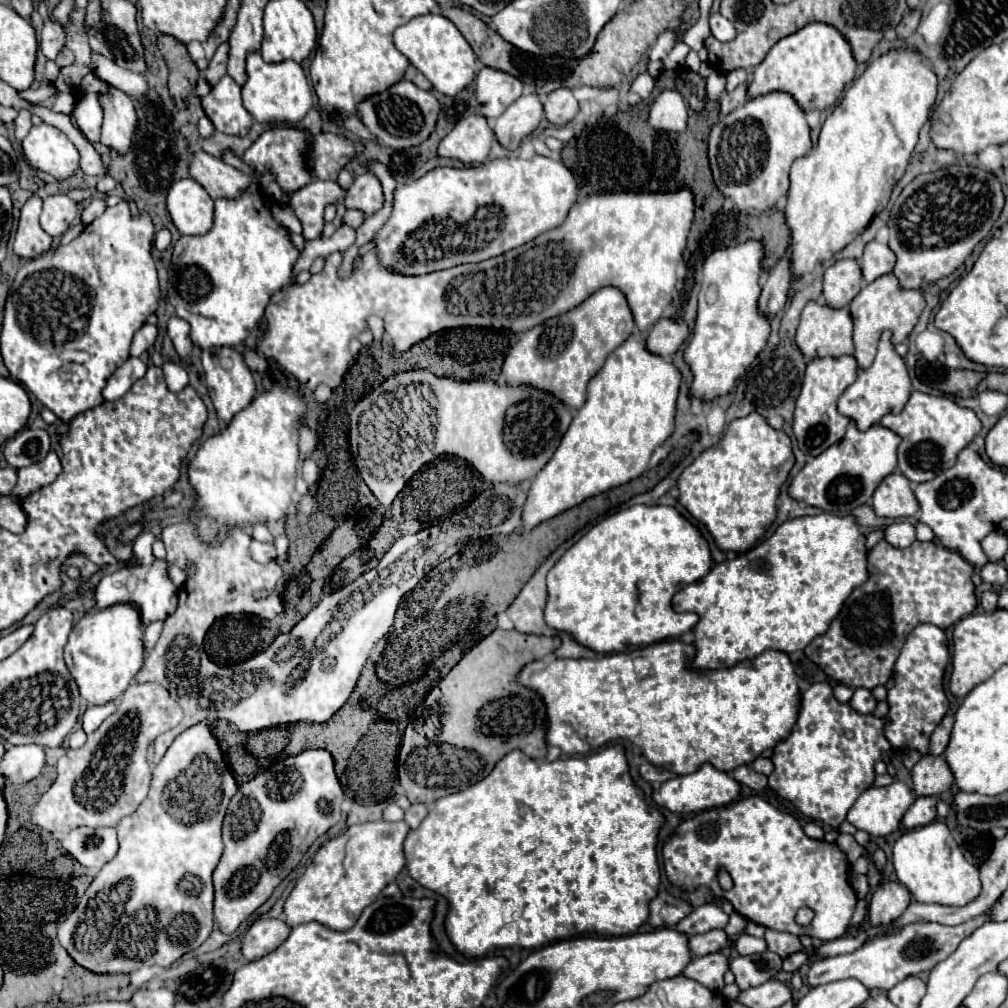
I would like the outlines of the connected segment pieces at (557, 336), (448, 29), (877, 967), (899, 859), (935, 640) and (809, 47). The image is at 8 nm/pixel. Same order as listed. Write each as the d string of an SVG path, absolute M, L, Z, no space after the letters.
M602 287L578 307L524 331L520 341L506 355L502 375L510 385L526 383L546 389L570 409L580 409L586 401L590 377L602 369L606 357L634 333L634 329L634 317L624 293L614 287Z
M420 15L394 31L394 45L442 95L458 95L476 77L476 55L456 25L442 15Z
M990 911L966 921L962 925L956 925L956 927L944 927L938 923L912 923L900 931L894 931L888 935L878 935L878 937L866 941L854 953L814 961L808 971L808 985L818 987L824 983L852 977L852 979L858 979L862 985L866 985L866 989L886 989L888 991L902 979L922 973L922 971L930 971L934 965L944 961L950 953L954 953L954 949L960 945L962 939L966 939L970 933L974 933L974 929L978 929L980 925L984 925L988 921L988 915L990 915Z
M934 821L924 827L902 833L902 837L898 837L898 841L894 843L892 851L898 881L910 891L910 895L918 903L940 903L962 907L974 901L978 893L982 893L978 869L964 859L956 839L944 825L944 821Z
M918 625L906 639L900 657L896 659L894 687L888 691L888 725L884 735L894 749L918 749L922 755L928 753L928 739L936 725L948 711L948 699L942 689L944 669L948 665L948 645L942 629L934 625Z
M812 21L792 35L780 39L766 55L766 59L754 69L750 83L750 95L764 95L770 91L790 93L804 111L834 107L848 83L856 73L856 59L850 43L832 25Z

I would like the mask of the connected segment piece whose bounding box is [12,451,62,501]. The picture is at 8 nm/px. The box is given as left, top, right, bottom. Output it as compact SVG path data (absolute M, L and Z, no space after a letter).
M50 451L46 459L30 465L30 467L24 467L18 471L18 485L14 487L12 491L12 499L16 501L18 497L26 497L30 493L34 493L36 489L52 483L58 473L62 471L62 465L60 465L60 459L56 455L56 451Z

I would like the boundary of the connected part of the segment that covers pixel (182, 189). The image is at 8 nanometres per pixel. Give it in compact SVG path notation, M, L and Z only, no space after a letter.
M178 179L168 191L168 213L182 235L202 235L212 227L214 203L194 179Z

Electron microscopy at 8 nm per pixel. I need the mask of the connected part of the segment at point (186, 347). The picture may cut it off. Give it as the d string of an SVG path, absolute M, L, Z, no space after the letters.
M172 315L168 321L168 337L172 339L176 351L180 357L188 357L192 351L192 339L190 339L190 323L180 319L178 315Z

